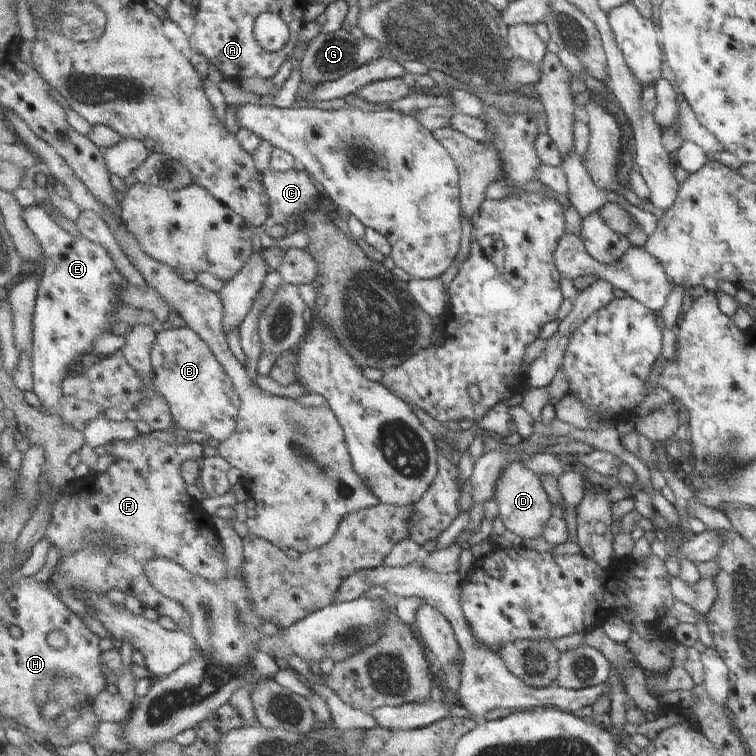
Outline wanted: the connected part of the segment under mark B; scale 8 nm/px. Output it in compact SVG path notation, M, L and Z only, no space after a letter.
M192 328L162 330L156 335L151 353L153 384L169 404L175 424L187 432L202 432L220 443L229 440L237 430L242 402L219 358Z

